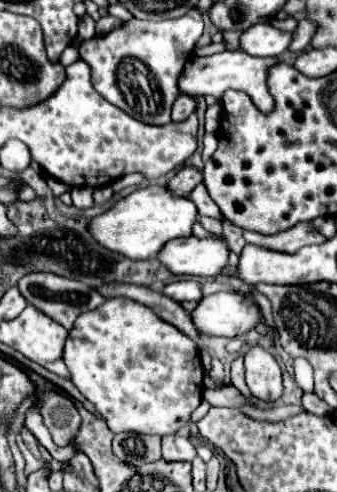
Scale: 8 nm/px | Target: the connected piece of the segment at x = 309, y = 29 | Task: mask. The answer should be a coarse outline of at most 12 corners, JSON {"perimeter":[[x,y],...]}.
{"perimeter":[[301,20],[293,32],[289,50],[311,48],[319,26],[313,20]]}

